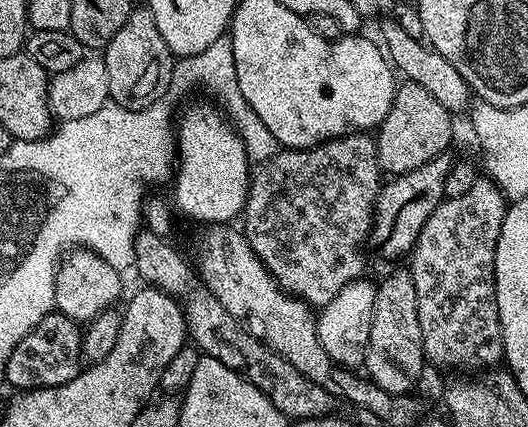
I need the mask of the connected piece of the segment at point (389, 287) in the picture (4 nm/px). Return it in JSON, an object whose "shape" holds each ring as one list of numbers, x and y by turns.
{"shape":[[407,268,386,274,376,285,374,319,363,368,378,387,393,394,411,394,426,370,422,327,418,327,418,295,414,295,414,279]]}

